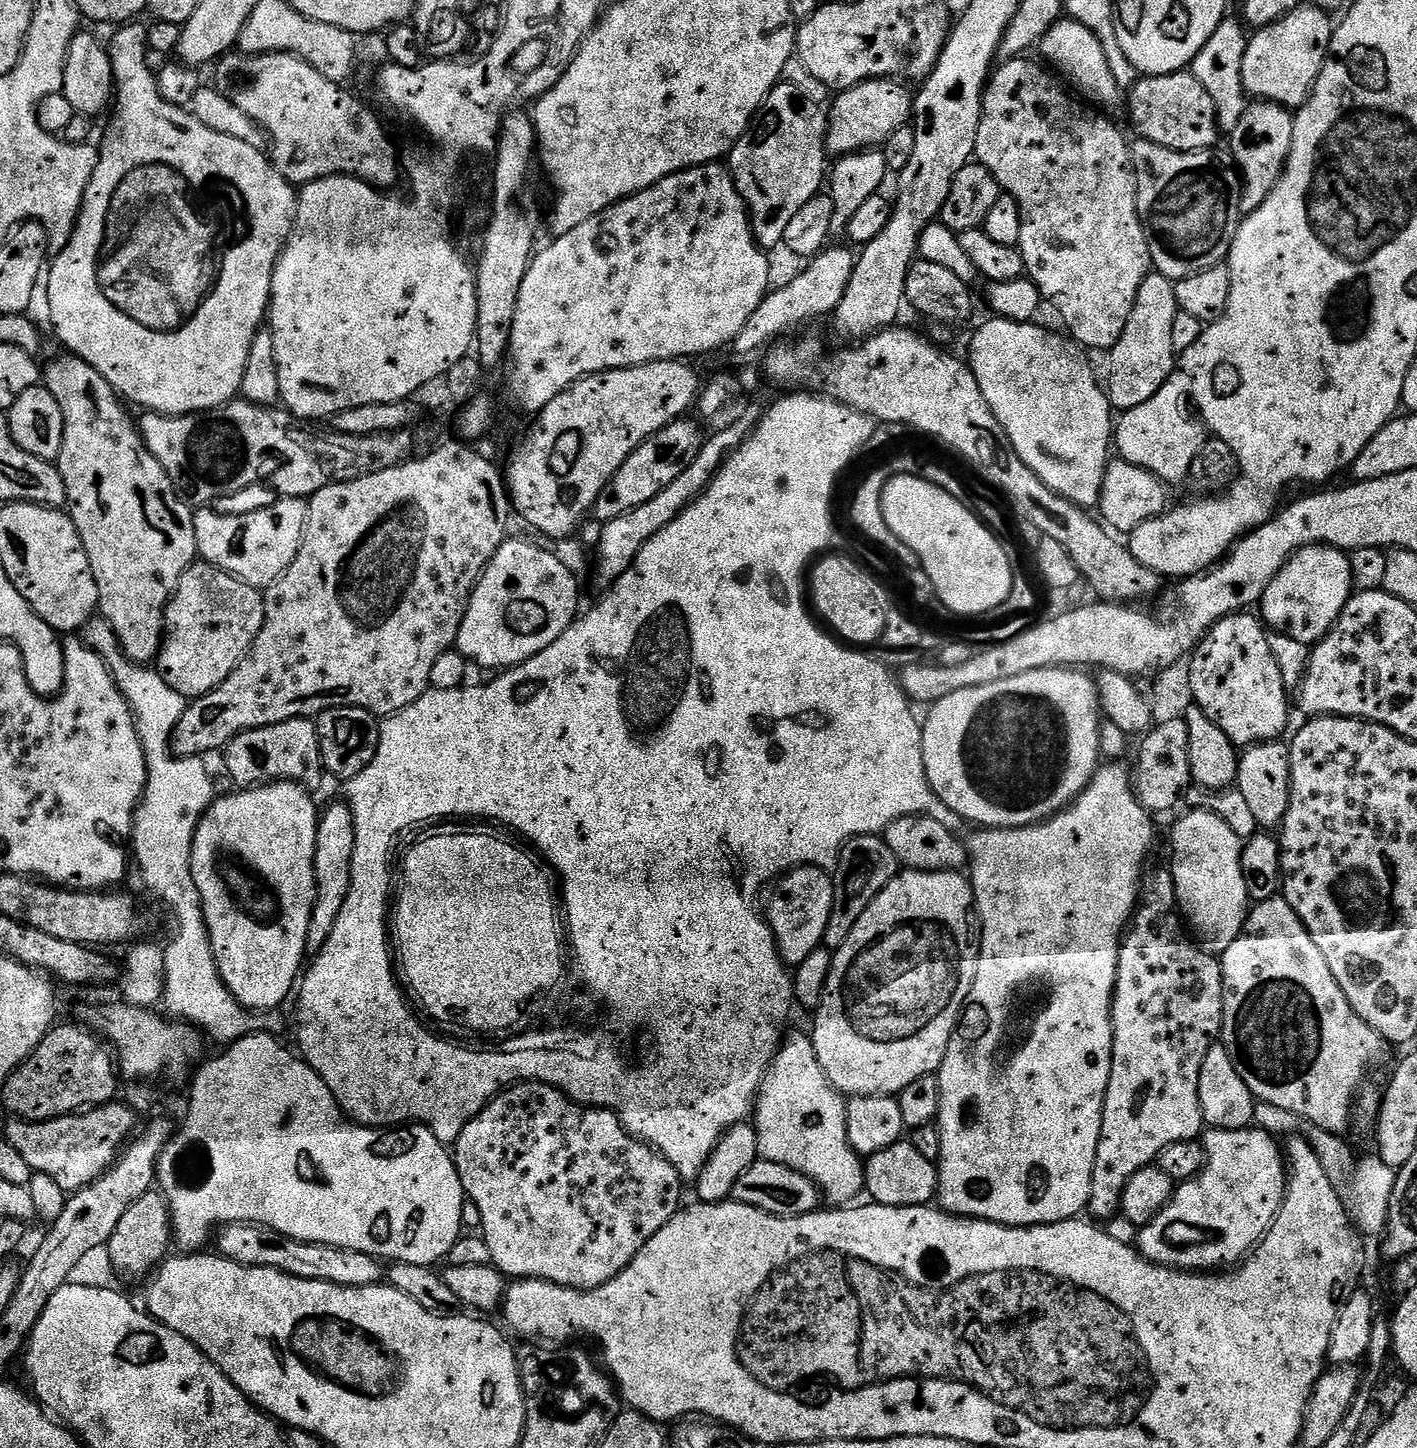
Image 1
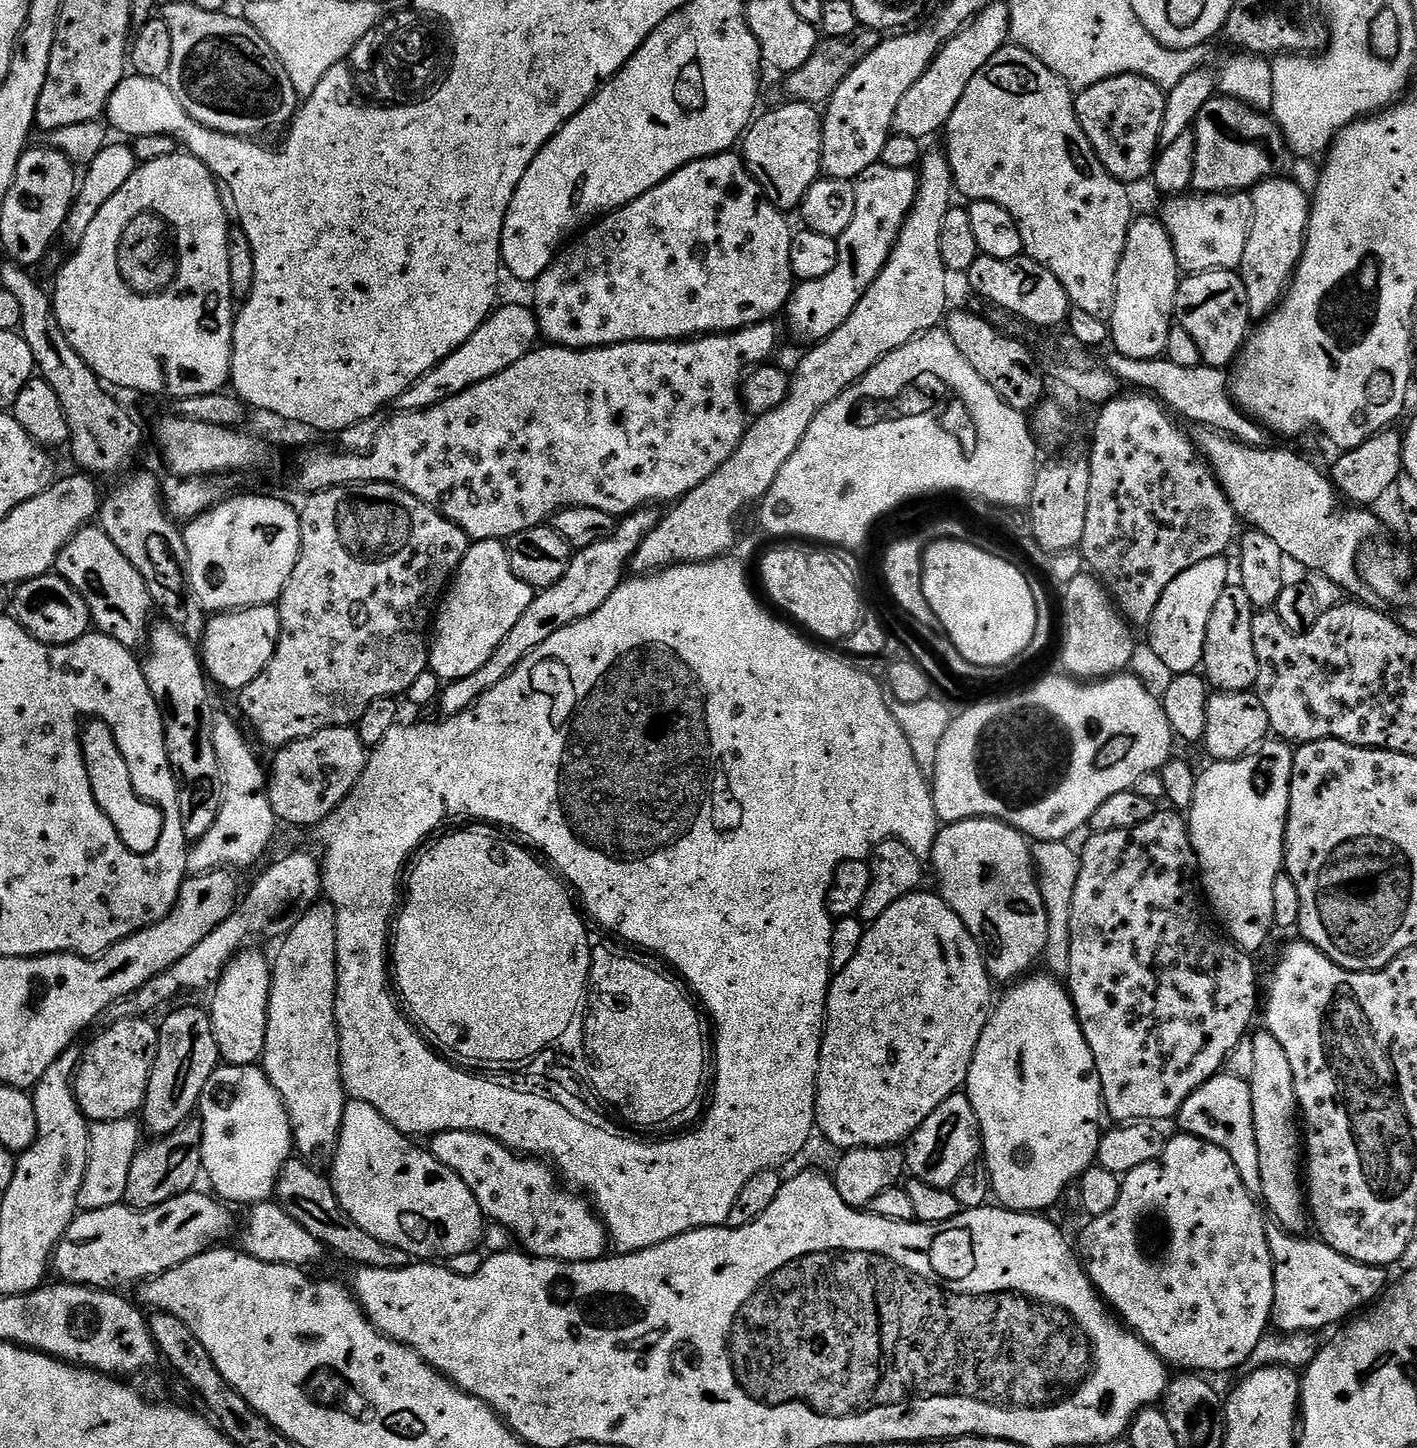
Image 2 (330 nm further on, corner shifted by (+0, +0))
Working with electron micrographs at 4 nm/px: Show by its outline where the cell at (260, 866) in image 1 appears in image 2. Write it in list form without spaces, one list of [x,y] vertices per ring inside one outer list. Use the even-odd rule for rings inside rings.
[[[249,946],[236,956],[224,968],[220,983],[215,985],[212,996],[212,1033],[214,1042],[218,1042],[220,1059],[225,1065],[259,1065],[266,1046],[266,1022],[268,1021],[268,1003],[272,989],[272,965],[269,957],[255,952]]]

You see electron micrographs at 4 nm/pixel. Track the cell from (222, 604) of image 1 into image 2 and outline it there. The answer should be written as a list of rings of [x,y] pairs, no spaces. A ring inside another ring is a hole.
[[[263,604],[257,608],[237,608],[235,612],[217,612],[207,621],[202,641],[202,663],[207,679],[220,688],[229,688],[232,694],[239,693],[241,688],[250,686],[262,670],[274,658],[280,633],[280,609],[276,604]]]

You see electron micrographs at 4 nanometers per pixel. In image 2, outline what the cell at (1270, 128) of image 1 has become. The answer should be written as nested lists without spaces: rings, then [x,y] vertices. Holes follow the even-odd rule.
[[[1284,178],[1263,180],[1250,192],[1248,237],[1238,271],[1246,286],[1248,314],[1252,318],[1267,316],[1283,300],[1304,252],[1304,237],[1308,235],[1309,193],[1304,193],[1292,180],[1280,179]]]

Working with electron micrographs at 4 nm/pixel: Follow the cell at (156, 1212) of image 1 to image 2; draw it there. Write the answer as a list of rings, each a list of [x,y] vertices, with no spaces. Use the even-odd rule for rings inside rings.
[[[193,1118],[168,1136],[153,1139],[153,1144],[145,1143],[130,1166],[130,1182],[126,1182],[124,1204],[143,1210],[162,1206],[162,1202],[170,1202],[170,1198],[178,1198],[178,1194],[193,1191],[197,1187],[196,1179],[202,1176],[203,1133],[204,1125],[199,1119]]]

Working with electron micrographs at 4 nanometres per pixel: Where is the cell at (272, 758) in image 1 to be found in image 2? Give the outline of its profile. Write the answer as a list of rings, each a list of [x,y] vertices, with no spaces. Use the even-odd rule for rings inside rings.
[[[355,727],[327,728],[318,730],[318,734],[290,742],[279,749],[272,760],[272,768],[267,773],[268,797],[277,821],[297,824],[300,828],[319,826],[340,803],[356,788],[360,775],[368,764],[370,752],[365,748],[362,738],[358,738]]]

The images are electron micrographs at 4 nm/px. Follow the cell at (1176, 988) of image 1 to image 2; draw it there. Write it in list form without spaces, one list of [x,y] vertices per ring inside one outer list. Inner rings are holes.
[[[1175,810],[1157,811],[1152,819],[1142,822],[1142,826],[1134,826],[1133,828],[1115,828],[1109,832],[1092,832],[1089,835],[1089,840],[1085,842],[1084,848],[1079,849],[1080,853],[1080,873],[1078,874],[1078,886],[1074,886],[1074,906],[1070,914],[1070,970],[1068,971],[1068,979],[1066,987],[1069,996],[1072,997],[1072,1005],[1076,1007],[1076,1016],[1080,1020],[1080,1025],[1084,1031],[1086,1042],[1090,1046],[1090,1050],[1094,1054],[1094,1062],[1096,1069],[1100,1075],[1102,1082],[1102,1090],[1104,1091],[1102,1097],[1103,1107],[1113,1116],[1113,1121],[1116,1122],[1161,1122],[1160,1120],[1171,1121],[1176,1113],[1180,1111],[1182,1102],[1186,1102],[1186,1098],[1190,1098],[1190,1094],[1194,1090],[1198,1090],[1201,1086],[1210,1079],[1210,1077],[1217,1075],[1227,1065],[1229,1056],[1232,1055],[1233,1050],[1238,1046],[1238,1042],[1242,1042],[1253,1027],[1252,1015],[1257,1015],[1258,1012],[1258,996],[1256,1000],[1256,968],[1252,965],[1253,957],[1249,953],[1244,952],[1241,948],[1236,947],[1231,940],[1225,938],[1215,927],[1214,929],[1208,925],[1209,917],[1203,916],[1200,913],[1200,904],[1202,908],[1202,896],[1198,891],[1198,865],[1196,862],[1196,852],[1192,848],[1192,839],[1188,837],[1188,826],[1185,817]]]

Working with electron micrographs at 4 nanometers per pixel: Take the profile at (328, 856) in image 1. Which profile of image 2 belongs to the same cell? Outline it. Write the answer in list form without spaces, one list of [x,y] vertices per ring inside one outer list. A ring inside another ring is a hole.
[[[317,902],[302,914],[298,926],[279,941],[280,953],[272,965],[272,989],[266,1022],[266,1046],[262,1067],[274,1090],[282,1098],[292,1123],[292,1143],[305,1162],[331,1161],[340,1141],[340,1127],[346,1122],[346,1093],[340,1069],[340,1039],[336,1029],[336,907]]]

